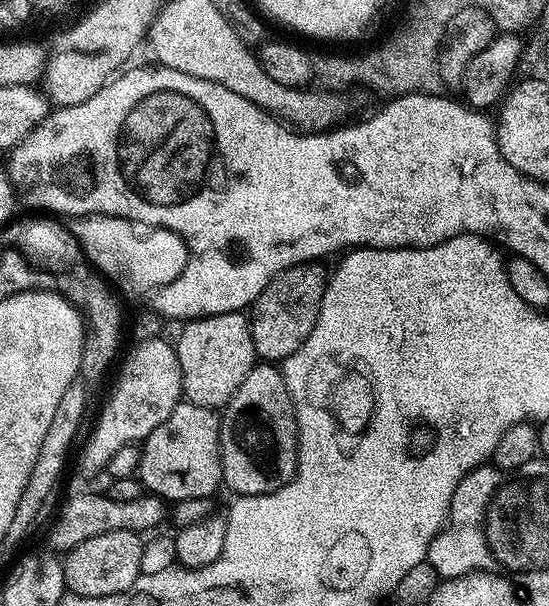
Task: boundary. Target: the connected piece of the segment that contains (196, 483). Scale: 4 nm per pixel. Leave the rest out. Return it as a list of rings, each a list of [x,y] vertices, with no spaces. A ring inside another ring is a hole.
[[[182,401],[171,409],[171,417],[159,425],[140,444],[141,460],[137,475],[146,492],[162,501],[176,501],[187,498],[210,498],[215,496],[217,486],[222,486],[221,478],[221,415],[214,408]]]

